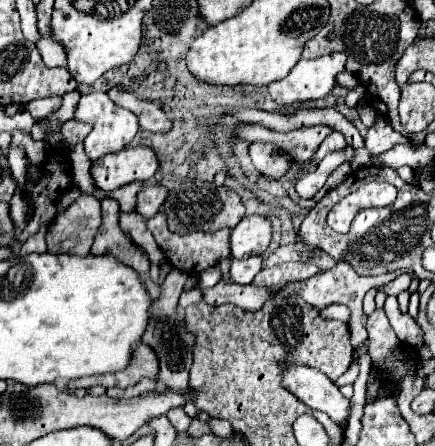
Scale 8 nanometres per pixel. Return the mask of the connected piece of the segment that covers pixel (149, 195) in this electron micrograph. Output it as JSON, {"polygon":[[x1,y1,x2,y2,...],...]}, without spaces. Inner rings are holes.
{"polygon":[[147,186,137,194,137,208,135,210,145,220,149,220,159,212,161,204,165,202,165,196,167,196,167,190,163,186]]}

